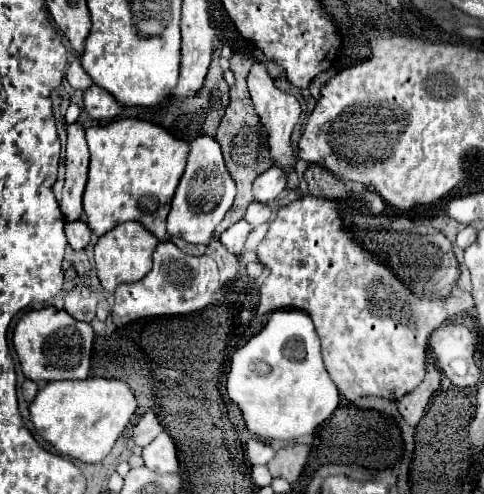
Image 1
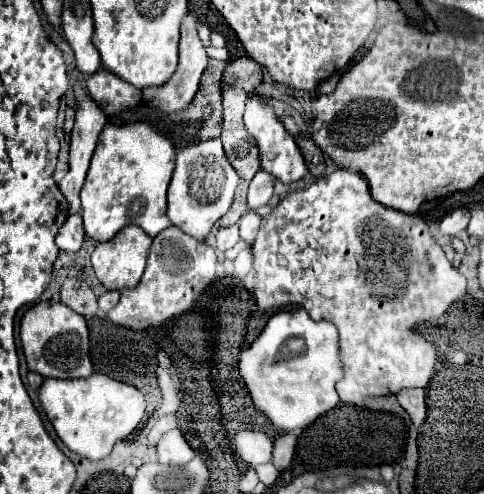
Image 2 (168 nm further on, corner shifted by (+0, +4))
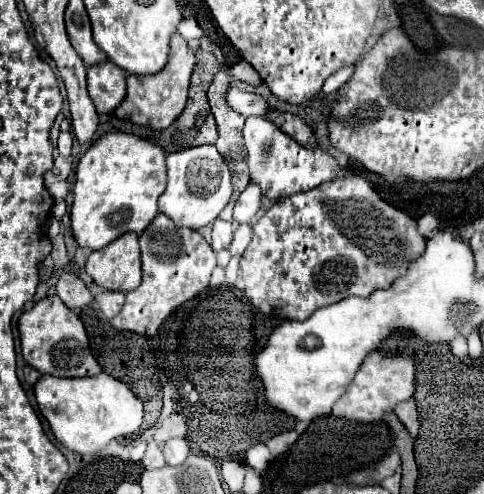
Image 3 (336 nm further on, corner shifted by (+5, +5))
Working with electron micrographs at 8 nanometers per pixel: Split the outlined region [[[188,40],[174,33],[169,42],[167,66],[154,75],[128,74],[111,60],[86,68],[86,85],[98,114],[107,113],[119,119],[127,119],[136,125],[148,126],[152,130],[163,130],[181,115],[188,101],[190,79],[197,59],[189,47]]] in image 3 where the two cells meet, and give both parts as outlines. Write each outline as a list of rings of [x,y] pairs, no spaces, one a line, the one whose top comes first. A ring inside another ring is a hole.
[[[175,32],[169,42],[167,66],[162,71],[145,76],[128,74],[125,99],[114,111],[117,118],[127,119],[139,126],[148,126],[152,130],[167,129],[175,122],[187,104],[190,79],[197,64],[195,52],[187,44],[188,40]]]
[[[111,60],[86,68],[86,85],[98,114],[114,114],[127,93],[128,72]]]

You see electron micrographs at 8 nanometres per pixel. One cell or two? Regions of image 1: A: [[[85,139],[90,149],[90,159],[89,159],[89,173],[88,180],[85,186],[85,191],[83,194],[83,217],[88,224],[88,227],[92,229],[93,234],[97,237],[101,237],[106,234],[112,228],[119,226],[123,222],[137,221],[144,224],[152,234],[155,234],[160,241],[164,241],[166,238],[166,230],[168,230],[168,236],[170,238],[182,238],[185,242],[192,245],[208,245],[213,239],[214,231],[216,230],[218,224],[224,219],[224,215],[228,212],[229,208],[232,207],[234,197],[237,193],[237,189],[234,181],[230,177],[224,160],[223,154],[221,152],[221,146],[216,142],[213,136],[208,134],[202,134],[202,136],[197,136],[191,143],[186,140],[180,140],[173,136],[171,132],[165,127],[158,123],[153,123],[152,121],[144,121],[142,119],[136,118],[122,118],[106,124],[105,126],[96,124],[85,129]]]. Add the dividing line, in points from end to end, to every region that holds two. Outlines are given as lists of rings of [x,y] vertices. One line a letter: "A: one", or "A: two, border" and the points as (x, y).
A: two, border (191, 143), (184, 171), (171, 198), (165, 222), (166, 229)

